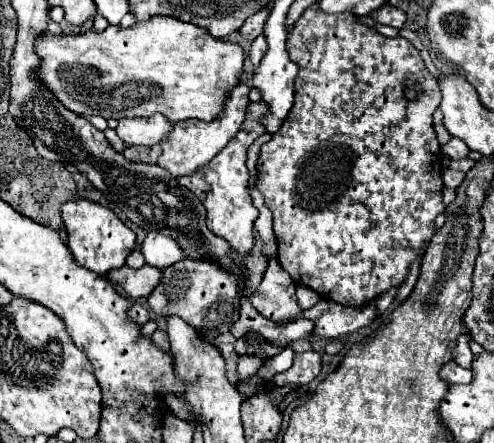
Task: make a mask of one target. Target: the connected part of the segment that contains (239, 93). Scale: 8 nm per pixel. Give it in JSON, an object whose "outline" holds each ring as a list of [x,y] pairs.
{"outline":[[[241,81],[241,85],[237,85],[231,91],[231,99],[225,103],[225,113],[221,119],[215,121],[199,121],[199,119],[189,119],[189,121],[179,121],[173,123],[173,129],[169,131],[167,139],[161,143],[163,153],[159,155],[157,165],[167,169],[171,175],[175,177],[183,177],[183,175],[191,175],[193,171],[197,171],[199,167],[207,165],[239,131],[243,117],[245,117],[245,107],[249,103],[249,87]]]}

